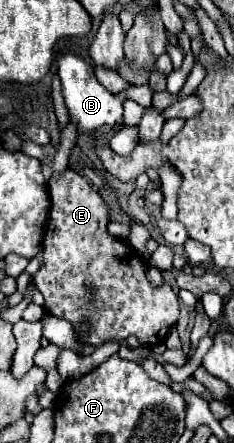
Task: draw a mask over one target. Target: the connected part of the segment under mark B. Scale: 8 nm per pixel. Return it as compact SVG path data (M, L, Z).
M61 53L57 57L57 65L59 65L57 73L61 79L63 99L65 99L65 107L69 113L69 123L75 123L79 133L91 133L103 125L109 125L109 127L123 125L123 101L125 99L138 101L145 108L152 105L153 91L148 85L132 86L125 93L113 95L97 81L93 73L93 65L89 65L85 59L73 53Z

